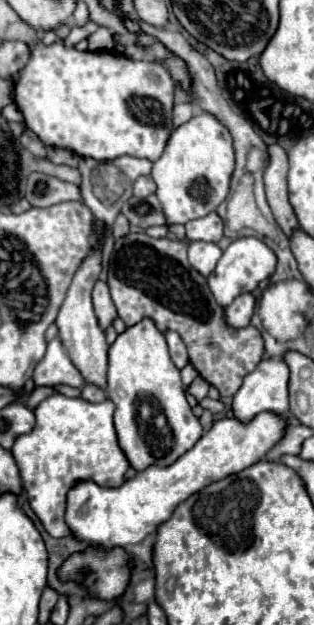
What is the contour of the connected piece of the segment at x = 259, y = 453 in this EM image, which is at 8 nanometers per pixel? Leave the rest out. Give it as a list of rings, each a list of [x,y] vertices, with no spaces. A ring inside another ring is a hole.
[[[262,411],[246,423],[236,417],[218,419],[200,437],[200,441],[170,467],[152,465],[146,471],[136,473],[134,479],[128,479],[114,489],[98,487],[94,481],[82,481],[74,485],[68,493],[66,523],[72,529],[72,535],[86,543],[102,547],[126,547],[140,543],[146,535],[154,533],[160,523],[170,519],[174,509],[192,493],[266,457],[266,453],[284,437],[286,427],[286,417],[274,415],[270,411]],[[84,505],[86,513],[80,513]]]

